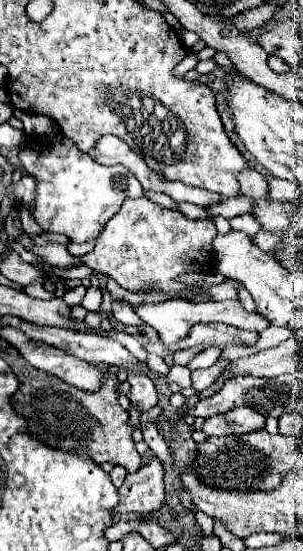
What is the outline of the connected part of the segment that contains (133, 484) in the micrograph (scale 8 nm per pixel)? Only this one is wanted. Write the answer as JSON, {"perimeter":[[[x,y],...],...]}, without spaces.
{"perimeter":[[[153,459],[149,465],[141,467],[137,473],[127,475],[119,489],[119,503],[111,513],[153,513],[161,509],[165,501],[165,483],[163,483],[163,465]]]}

